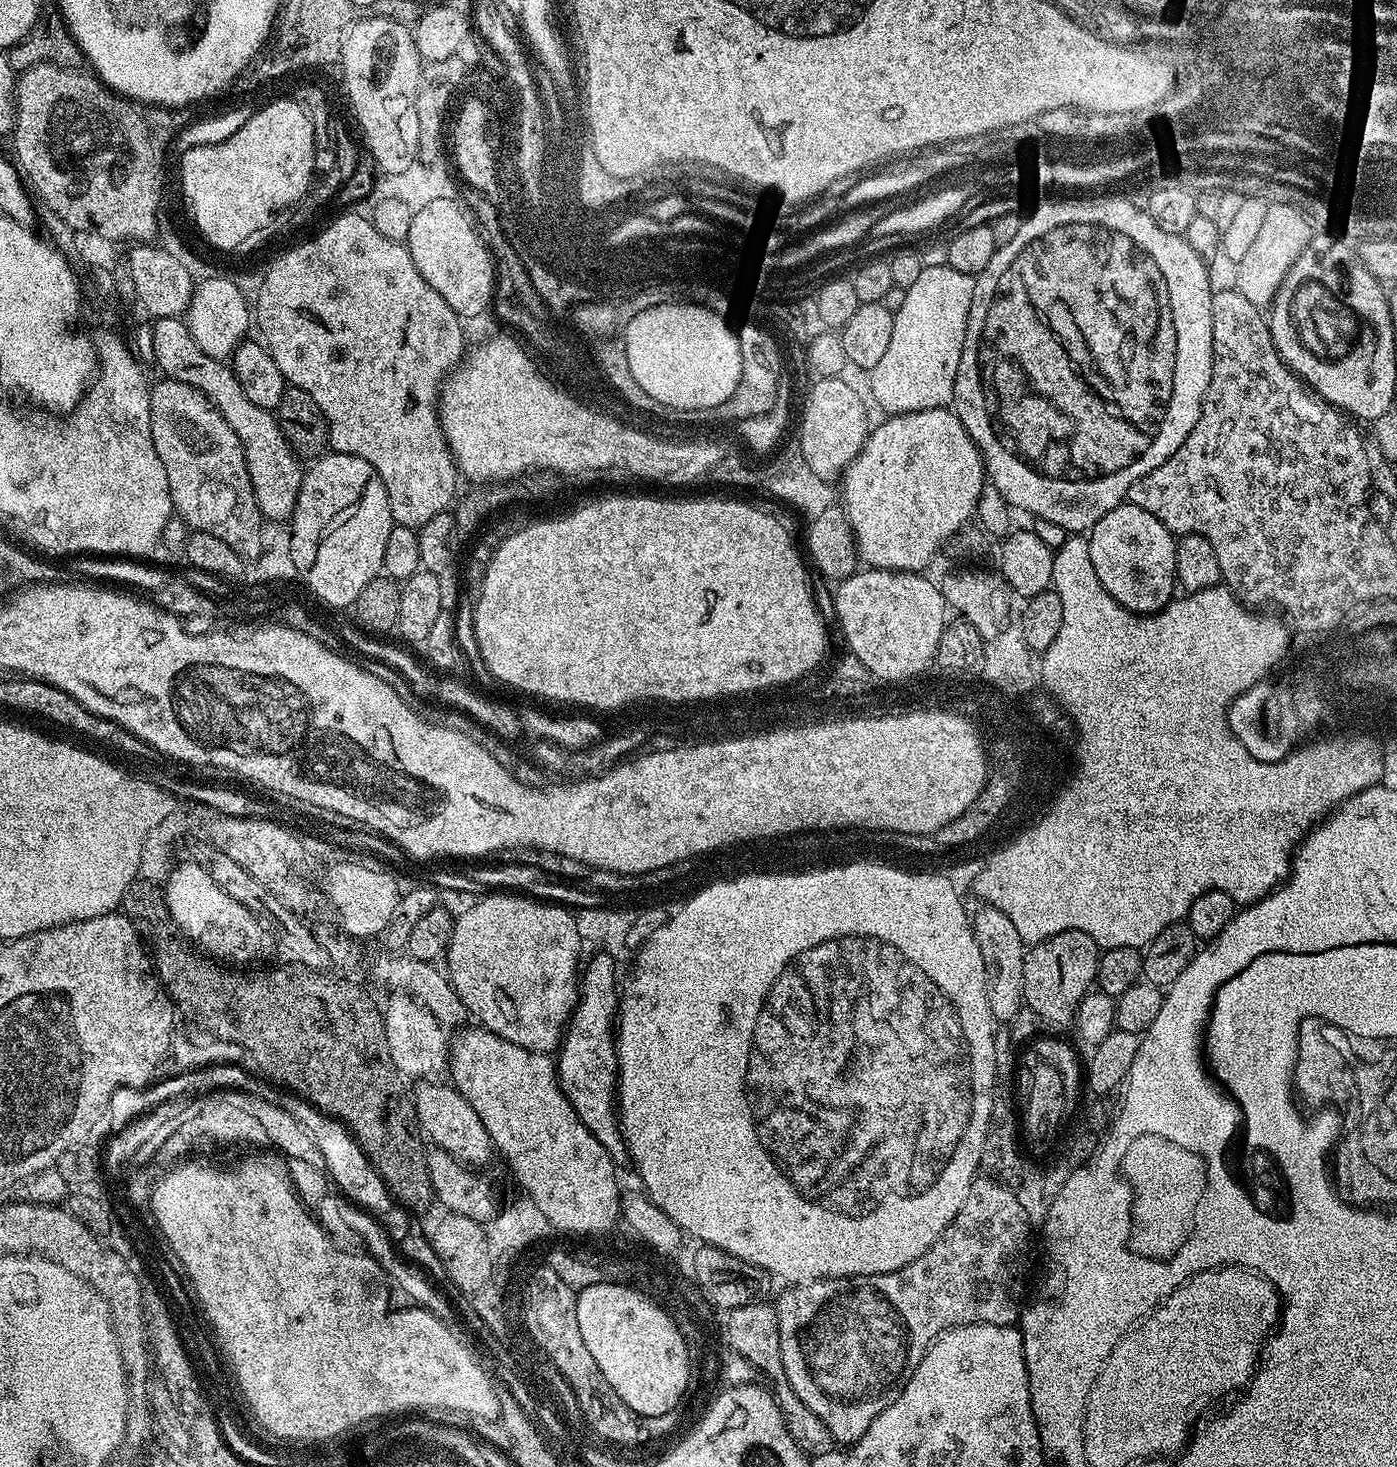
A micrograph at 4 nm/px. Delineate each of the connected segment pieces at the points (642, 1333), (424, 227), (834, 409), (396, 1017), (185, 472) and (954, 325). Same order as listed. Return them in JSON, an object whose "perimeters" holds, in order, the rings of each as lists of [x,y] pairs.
{"perimeters":[[[[600,1283],[577,1291],[576,1313],[586,1350],[590,1350],[594,1362],[598,1362],[598,1370],[602,1370],[606,1382],[614,1386],[614,1394],[622,1398],[631,1412],[639,1417],[662,1415],[678,1406],[687,1390],[690,1355],[678,1326],[656,1300],[631,1284]]],[[[439,198],[425,201],[422,210],[414,212],[406,247],[418,274],[446,301],[457,316],[480,316],[491,305],[492,276],[488,276],[488,258],[492,254],[486,246],[476,244],[479,235],[473,220],[464,220],[458,200]]],[[[820,378],[812,385],[811,399],[802,404],[800,449],[798,455],[814,474],[825,478],[839,477],[862,450],[870,431],[865,401],[858,398],[839,378]]],[[[395,994],[384,1008],[383,1017],[386,1026],[386,1040],[390,1056],[401,1075],[414,1080],[438,1078],[447,1071],[450,1059],[450,1042],[445,1029],[439,1021],[415,998],[405,994]]],[[[160,378],[157,384],[155,381],[151,385],[151,389],[150,434],[154,438],[154,450],[158,450],[162,466],[166,466],[166,482],[170,486],[175,515],[183,519],[189,529],[214,534],[214,538],[222,538],[222,542],[226,542],[226,546],[230,546],[230,550],[237,552],[245,561],[254,561],[261,555],[266,541],[260,533],[262,517],[252,489],[252,479],[246,470],[244,447],[238,434],[230,430],[230,422],[226,422],[224,415],[194,386]]],[[[947,262],[929,263],[918,274],[914,286],[906,288],[906,299],[900,310],[894,313],[894,334],[890,338],[890,347],[878,366],[871,371],[872,394],[878,407],[884,414],[917,412],[918,410],[934,410],[946,408],[952,403],[954,382],[958,374],[958,362],[962,358],[962,346],[966,338],[966,322],[970,314],[970,298],[974,298],[976,277],[962,274],[962,270],[954,270]]]]}

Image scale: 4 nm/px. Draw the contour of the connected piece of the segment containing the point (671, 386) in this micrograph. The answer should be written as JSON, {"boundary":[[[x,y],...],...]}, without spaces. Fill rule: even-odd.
{"boundary":[[[662,303],[642,310],[633,318],[627,330],[625,330],[626,358],[629,359],[629,372],[633,374],[634,381],[638,382],[639,386],[647,394],[650,394],[651,398],[678,410],[705,409],[725,402],[726,399],[730,398],[730,394],[734,392],[734,388],[738,384],[739,375],[742,374],[742,355],[739,353],[739,338],[737,333],[734,331],[733,326],[731,328],[724,319],[725,317],[721,313],[712,312],[710,309],[698,304]]]}

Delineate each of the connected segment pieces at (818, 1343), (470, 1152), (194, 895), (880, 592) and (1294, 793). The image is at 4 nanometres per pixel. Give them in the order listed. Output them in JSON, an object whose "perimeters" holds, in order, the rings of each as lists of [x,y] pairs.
{"perimeters":[[[[977,1178],[972,1181],[970,1194],[966,1194],[966,1206],[962,1206],[962,1210],[958,1210],[954,1222],[950,1222],[950,1226],[946,1226],[946,1230],[942,1230],[942,1234],[938,1234],[934,1246],[930,1246],[930,1250],[926,1250],[926,1254],[922,1254],[922,1258],[914,1258],[914,1262],[886,1274],[839,1276],[833,1280],[811,1280],[809,1284],[785,1287],[786,1290],[781,1294],[780,1301],[775,1301],[774,1304],[778,1318],[782,1366],[786,1370],[786,1378],[790,1382],[794,1394],[798,1394],[798,1398],[802,1398],[802,1402],[806,1402],[806,1406],[810,1406],[810,1410],[814,1410],[814,1414],[818,1414],[818,1418],[822,1418],[822,1422],[826,1422],[832,1439],[837,1445],[851,1446],[860,1441],[862,1434],[866,1434],[866,1430],[870,1430],[870,1422],[874,1422],[874,1418],[878,1418],[882,1407],[880,1395],[887,1388],[895,1389],[897,1386],[903,1385],[904,1381],[910,1378],[910,1374],[914,1374],[918,1362],[922,1362],[926,1350],[943,1332],[967,1324],[1006,1326],[1007,1324],[1015,1325],[1019,1321],[1022,1311],[1020,1299],[1024,1296],[1024,1275],[1030,1269],[1030,1262],[1024,1258],[1024,1239],[1030,1236],[1024,1231],[1025,1220],[1027,1220],[1026,1213],[1021,1211],[1020,1203],[1011,1190],[992,1179]]],[[[420,1082],[415,1085],[414,1093],[419,1097],[422,1128],[432,1134],[436,1147],[448,1152],[460,1164],[480,1166],[494,1156],[492,1139],[482,1126],[474,1106],[462,1098],[462,1094],[451,1083]]],[[[182,868],[165,881],[162,891],[169,897],[176,919],[196,938],[195,947],[201,953],[233,965],[256,960],[263,954],[268,944],[268,936],[264,933],[265,922],[226,894],[206,870],[200,872],[199,868]]],[[[865,567],[835,585],[836,616],[840,619],[840,628],[848,643],[847,651],[861,659],[877,681],[916,672],[924,667],[932,651],[939,648],[937,637],[946,625],[946,603],[940,593],[939,583],[926,577],[919,572],[891,572],[885,568]]],[[[1072,534],[1069,535],[1068,540],[1062,547],[1055,549],[1052,588],[1058,594],[1058,598],[1062,598],[1062,626],[1058,629],[1058,638],[1054,638],[1054,642],[1050,642],[1050,646],[1043,652],[1042,659],[1038,664],[1038,669],[1040,668],[1040,676],[1044,679],[1044,682],[1042,682],[1043,687],[1048,690],[1051,699],[1057,700],[1058,702],[1064,700],[1064,702],[1068,704],[1068,708],[1072,709],[1073,716],[1076,716],[1076,720],[1079,720],[1080,728],[1083,731],[1083,741],[1085,742],[1083,755],[1080,756],[1079,776],[1076,776],[1075,783],[1072,783],[1072,787],[1068,788],[1064,796],[1060,797],[1060,803],[1056,804],[1056,808],[1052,809],[1052,815],[1048,816],[1046,820],[1043,820],[1043,823],[1039,824],[1039,827],[1032,829],[1031,832],[1024,835],[1023,839],[1016,841],[1016,844],[1003,852],[1003,855],[996,856],[996,859],[992,860],[991,867],[989,867],[987,872],[984,872],[984,875],[980,878],[979,883],[980,893],[984,893],[984,896],[987,897],[985,901],[987,907],[997,908],[1002,914],[1006,914],[1006,918],[1010,918],[1010,922],[1014,922],[1014,930],[1018,930],[1018,934],[1025,945],[1031,946],[1037,944],[1046,938],[1050,938],[1054,934],[1062,934],[1066,930],[1082,930],[1082,934],[1090,934],[1090,938],[1094,938],[1094,942],[1102,950],[1117,948],[1118,946],[1130,946],[1131,948],[1143,949],[1154,938],[1158,938],[1158,936],[1171,924],[1181,923],[1181,921],[1187,917],[1190,906],[1194,902],[1194,898],[1198,898],[1198,894],[1206,894],[1210,890],[1217,888],[1226,894],[1230,894],[1230,898],[1234,898],[1238,902],[1252,902],[1259,897],[1267,896],[1273,888],[1287,880],[1292,858],[1298,845],[1303,841],[1304,837],[1315,828],[1313,820],[1316,820],[1316,817],[1320,816],[1321,813],[1327,812],[1328,808],[1331,807],[1331,803],[1343,799],[1344,796],[1348,796],[1349,792],[1354,792],[1357,788],[1364,787],[1365,784],[1371,784],[1372,780],[1379,775],[1380,758],[1377,756],[1377,749],[1373,743],[1369,743],[1369,741],[1365,739],[1335,740],[1329,741],[1326,744],[1317,744],[1315,748],[1304,749],[1304,752],[1300,752],[1299,755],[1292,756],[1292,759],[1287,760],[1287,763],[1273,765],[1271,767],[1268,767],[1268,765],[1258,765],[1258,758],[1248,759],[1248,756],[1242,755],[1240,746],[1236,744],[1232,736],[1228,734],[1228,731],[1225,731],[1224,702],[1228,701],[1229,697],[1235,696],[1239,689],[1244,688],[1245,685],[1256,680],[1256,677],[1260,676],[1260,673],[1263,673],[1269,665],[1273,664],[1273,661],[1277,660],[1277,657],[1280,657],[1280,653],[1284,650],[1285,632],[1282,628],[1278,627],[1277,623],[1273,623],[1272,620],[1253,619],[1252,616],[1245,615],[1245,612],[1242,612],[1236,607],[1236,604],[1233,604],[1232,600],[1227,596],[1227,587],[1217,586],[1215,588],[1207,588],[1206,590],[1198,590],[1197,592],[1177,595],[1161,612],[1153,612],[1151,614],[1131,612],[1122,607],[1122,605],[1108,593],[1106,586],[1102,586],[1102,582],[1098,582],[1098,574],[1094,574],[1094,562],[1090,562],[1090,550],[1088,549],[1087,539],[1085,539],[1083,535]]]]}

